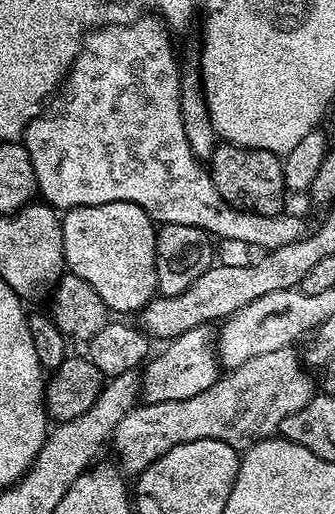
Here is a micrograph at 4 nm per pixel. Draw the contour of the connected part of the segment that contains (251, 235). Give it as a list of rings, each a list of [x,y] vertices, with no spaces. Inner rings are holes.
[[[137,16],[132,20],[126,21],[124,24],[110,24],[108,26],[98,26],[86,33],[83,39],[83,45],[81,51],[77,54],[77,59],[73,61],[73,67],[69,69],[69,74],[66,76],[63,85],[58,89],[57,93],[52,98],[46,101],[42,111],[36,118],[32,118],[29,121],[29,125],[26,126],[23,135],[23,145],[25,151],[31,156],[31,164],[35,168],[35,180],[37,181],[37,189],[40,197],[44,199],[50,206],[56,208],[58,211],[64,212],[66,210],[73,210],[76,206],[90,206],[91,204],[107,204],[108,202],[130,202],[135,204],[139,208],[143,208],[143,212],[147,212],[147,216],[152,218],[154,223],[157,224],[191,224],[192,226],[198,226],[199,229],[207,231],[207,233],[214,239],[226,238],[229,242],[242,242],[245,246],[262,246],[262,251],[268,252],[279,248],[283,244],[291,244],[292,242],[299,241],[299,239],[306,237],[307,229],[305,230],[305,222],[301,218],[296,218],[293,214],[288,212],[282,212],[280,214],[255,214],[252,210],[238,210],[237,207],[228,205],[219,196],[219,192],[215,188],[213,183],[213,176],[209,173],[208,169],[200,162],[196,156],[191,152],[191,144],[187,144],[187,136],[183,132],[183,112],[179,112],[179,96],[181,95],[181,68],[179,65],[179,58],[173,55],[173,42],[169,39],[169,33],[171,33],[170,27],[166,25],[160,17],[154,16],[154,18],[145,18],[149,16]]]

